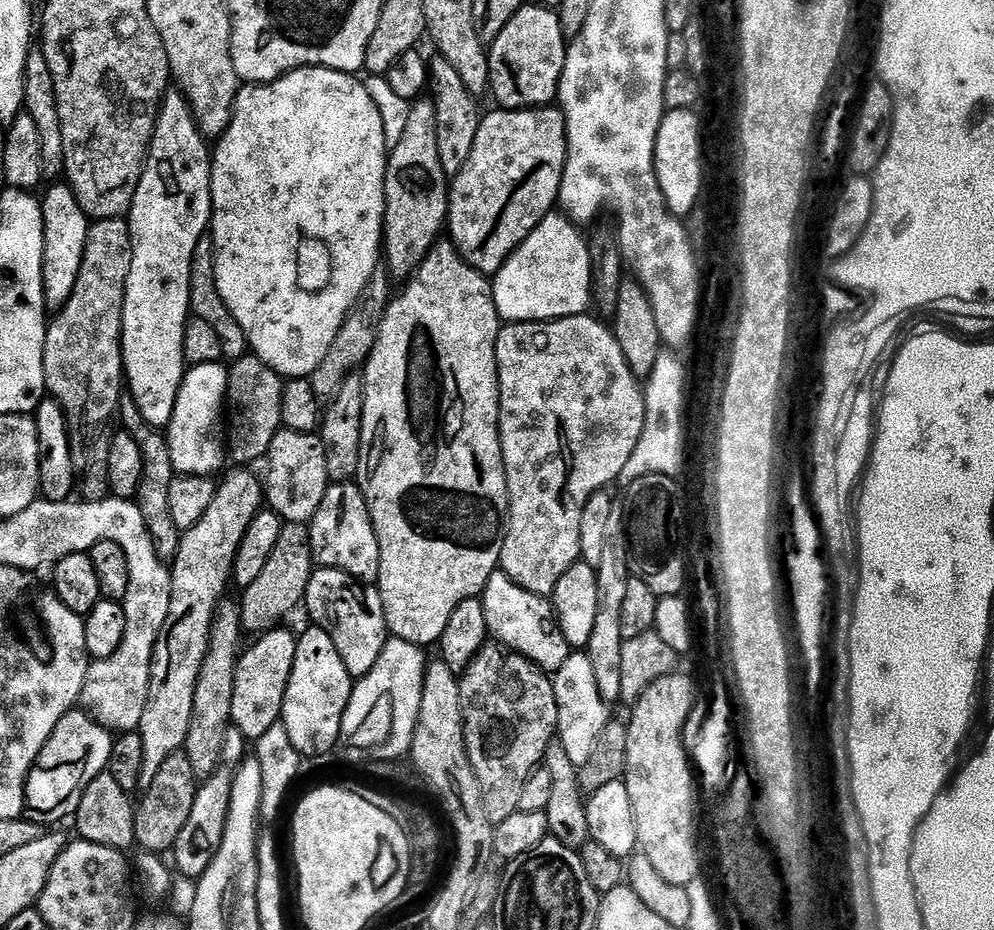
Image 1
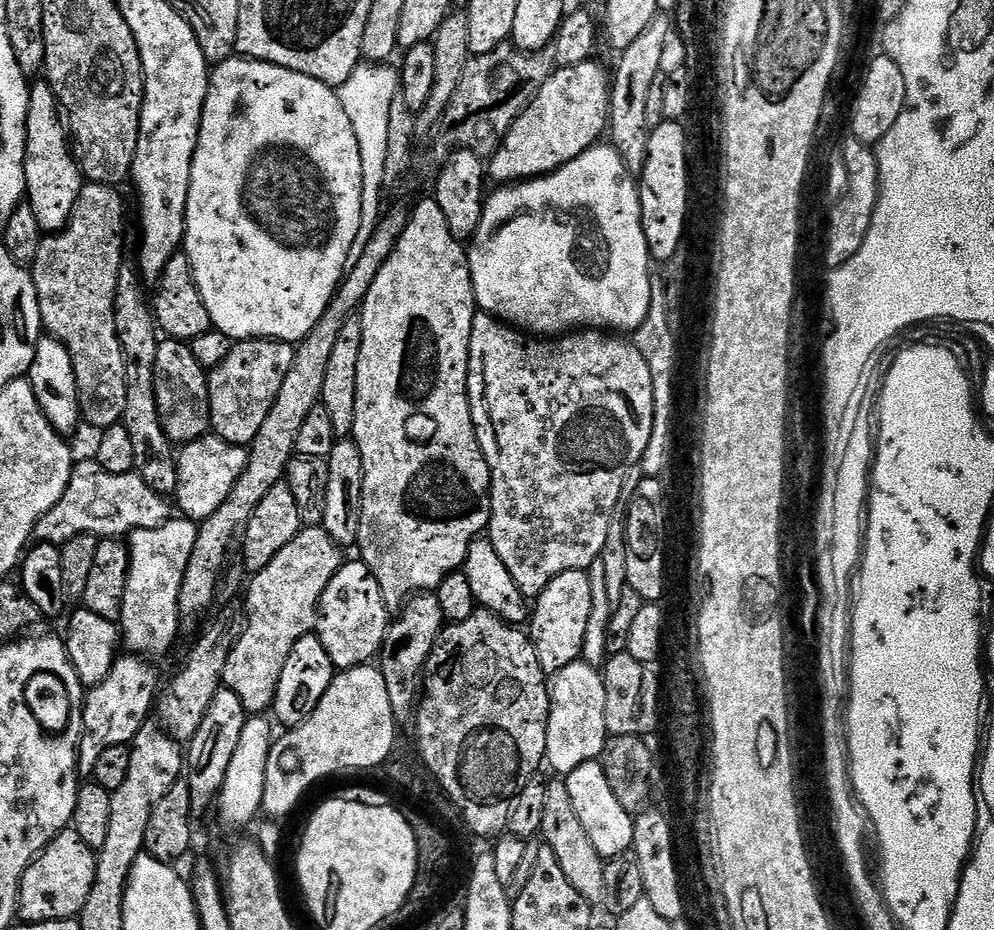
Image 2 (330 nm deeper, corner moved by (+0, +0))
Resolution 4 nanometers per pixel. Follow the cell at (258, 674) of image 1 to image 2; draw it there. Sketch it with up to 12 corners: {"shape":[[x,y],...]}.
{"shape":[[304,526],[251,577],[223,687],[275,705],[294,642],[342,563]]}

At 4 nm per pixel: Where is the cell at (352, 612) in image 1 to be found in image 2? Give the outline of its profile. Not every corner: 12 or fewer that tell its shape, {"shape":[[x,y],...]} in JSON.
{"shape":[[364,561],[341,563],[314,629],[333,669],[367,665],[390,608]]}

